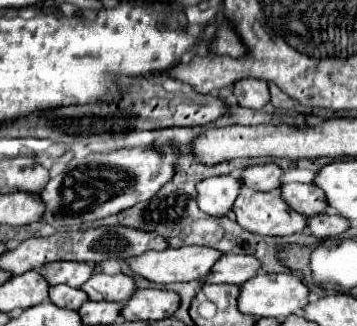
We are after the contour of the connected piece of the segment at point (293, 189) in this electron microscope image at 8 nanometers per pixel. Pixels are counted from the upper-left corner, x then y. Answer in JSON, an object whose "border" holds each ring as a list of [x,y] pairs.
{"border":[[[286,183],[280,187],[280,197],[290,205],[292,211],[302,215],[318,215],[324,213],[328,203],[324,201],[324,193],[316,189],[316,185],[304,183]]]}

